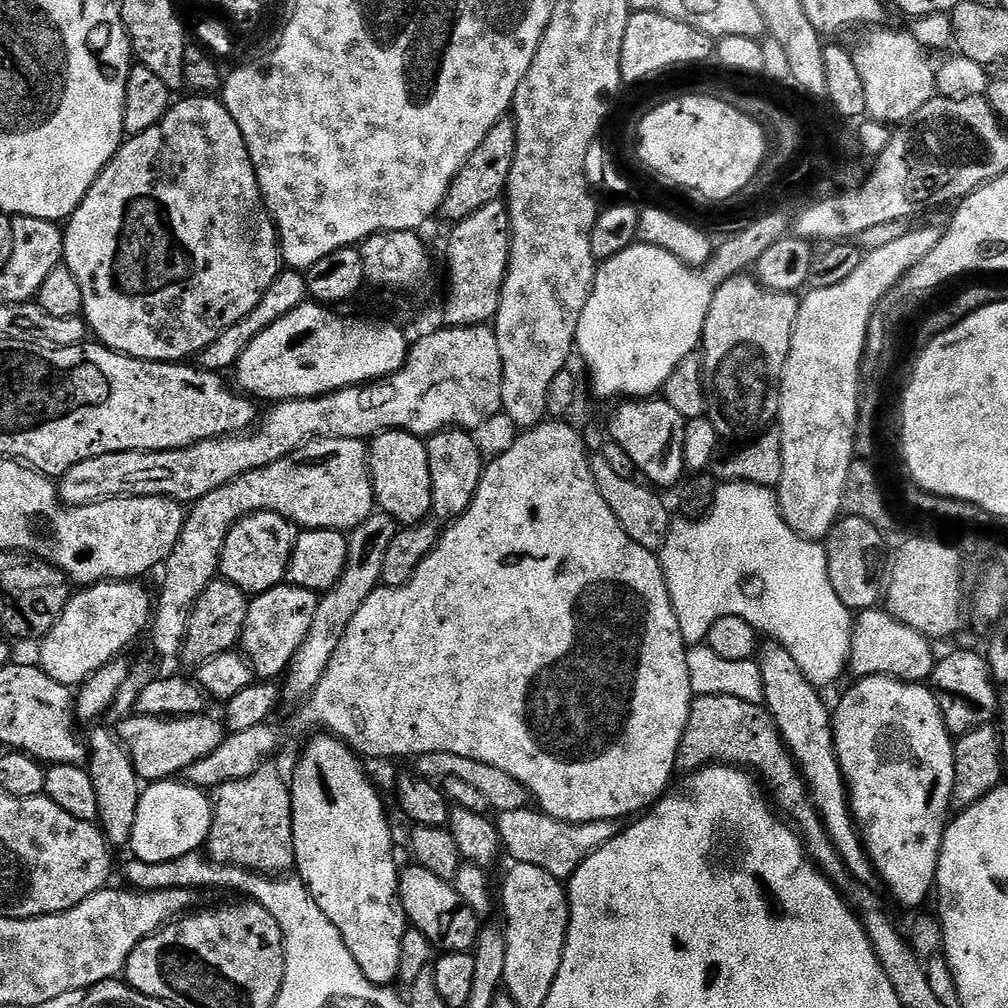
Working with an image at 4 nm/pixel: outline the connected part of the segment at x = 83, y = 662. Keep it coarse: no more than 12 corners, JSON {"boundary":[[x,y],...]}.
{"boundary":[[105,580],[68,599],[38,667],[79,686],[147,633],[154,596]]}

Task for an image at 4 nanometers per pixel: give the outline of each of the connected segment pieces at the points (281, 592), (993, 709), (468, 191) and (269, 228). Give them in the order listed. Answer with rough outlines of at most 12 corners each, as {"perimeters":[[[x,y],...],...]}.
{"perimeters":[[[287,582],[251,597],[240,644],[261,681],[288,671],[317,593]],[[976,652],[941,655],[930,687],[953,737],[998,716]],[[516,121],[494,122],[454,174],[439,219],[456,225],[500,200]],[[208,94],[125,139],[64,228],[89,333],[199,357],[280,238]]]}

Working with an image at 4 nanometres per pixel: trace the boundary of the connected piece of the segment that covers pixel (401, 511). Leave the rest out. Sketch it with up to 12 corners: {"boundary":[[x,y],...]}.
{"boundary":[[371,437],[376,508],[407,526],[432,516],[427,443]]}

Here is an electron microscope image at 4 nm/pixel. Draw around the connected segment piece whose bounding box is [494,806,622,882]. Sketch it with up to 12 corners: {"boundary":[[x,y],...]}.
{"boundary":[[499,813],[503,851],[567,881],[621,832],[617,821]]}

